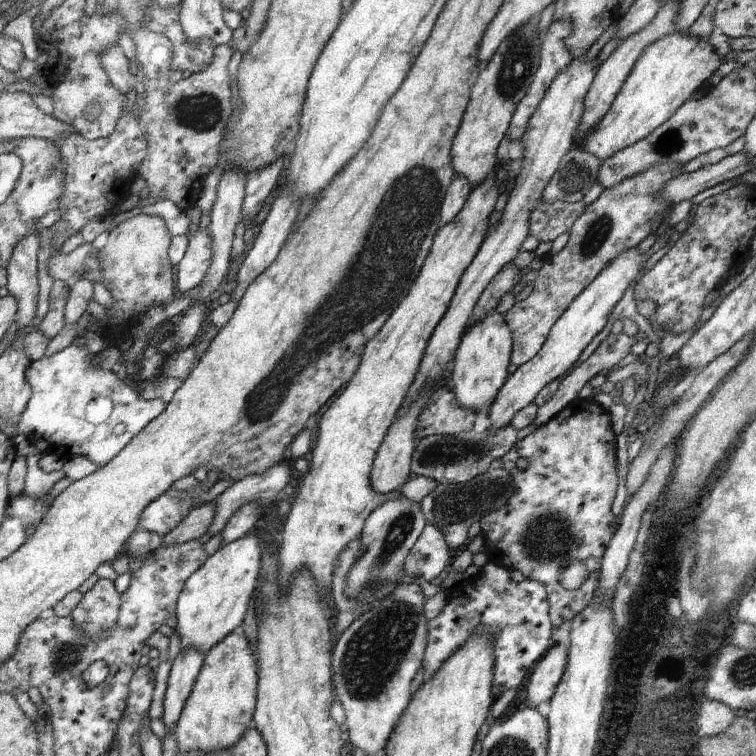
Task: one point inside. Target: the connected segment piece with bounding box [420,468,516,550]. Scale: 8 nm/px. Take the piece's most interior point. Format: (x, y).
(452, 508)

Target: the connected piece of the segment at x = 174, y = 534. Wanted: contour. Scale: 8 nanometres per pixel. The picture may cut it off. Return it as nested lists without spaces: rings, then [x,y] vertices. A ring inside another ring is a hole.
[[[216,498],[202,502],[200,505],[192,508],[178,524],[174,530],[167,532],[162,538],[160,546],[174,546],[174,544],[184,544],[191,540],[198,540],[204,536],[212,524],[214,518],[214,508],[216,508]]]

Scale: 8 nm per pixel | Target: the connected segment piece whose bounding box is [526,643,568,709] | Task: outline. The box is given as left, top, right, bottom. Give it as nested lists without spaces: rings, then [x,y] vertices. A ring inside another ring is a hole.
[[[561,643],[554,644],[531,669],[527,679],[526,698],[528,706],[536,709],[538,704],[549,701],[564,674],[568,651]]]

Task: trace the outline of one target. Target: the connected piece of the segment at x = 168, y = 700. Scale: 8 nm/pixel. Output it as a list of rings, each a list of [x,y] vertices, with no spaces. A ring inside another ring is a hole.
[[[186,648],[181,650],[180,656],[176,657],[171,664],[168,676],[168,686],[164,696],[164,716],[162,722],[166,728],[166,735],[172,734],[175,724],[180,718],[187,698],[190,696],[196,677],[202,668],[204,654]]]

